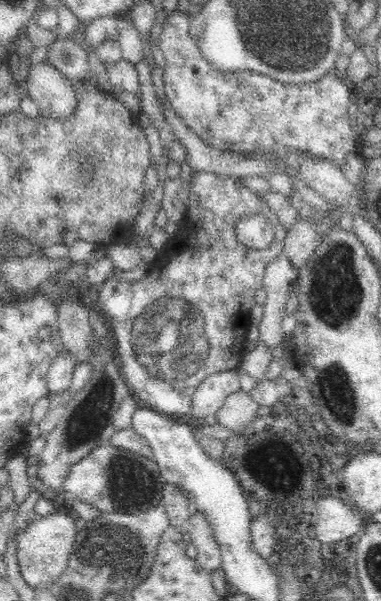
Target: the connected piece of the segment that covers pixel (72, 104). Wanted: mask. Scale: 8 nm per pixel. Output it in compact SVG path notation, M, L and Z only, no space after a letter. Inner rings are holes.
M46 62L29 68L27 88L29 97L41 110L41 117L65 122L77 110L78 98L73 82Z

